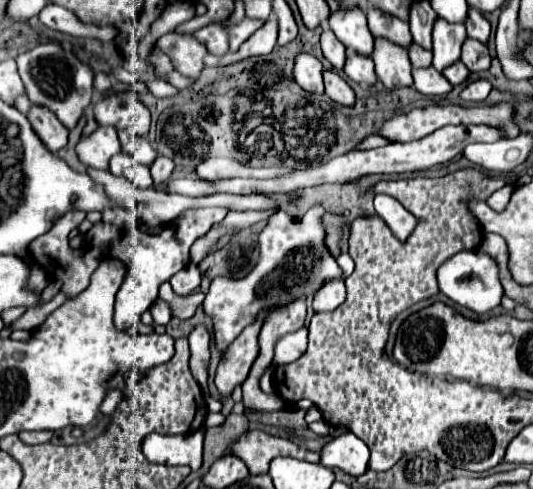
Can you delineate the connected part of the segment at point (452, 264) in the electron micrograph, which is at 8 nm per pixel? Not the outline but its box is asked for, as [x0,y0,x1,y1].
[436,251,504,313]

